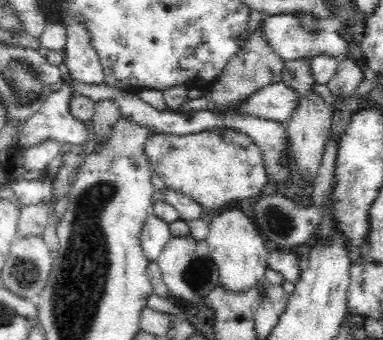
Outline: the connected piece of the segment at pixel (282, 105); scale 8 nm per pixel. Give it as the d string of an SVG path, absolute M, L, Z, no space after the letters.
M270 83L262 90L256 91L246 103L236 107L235 110L218 113L220 115L233 113L251 113L256 117L272 119L286 123L294 114L296 107L300 107L303 97L300 93L288 87L285 83Z

